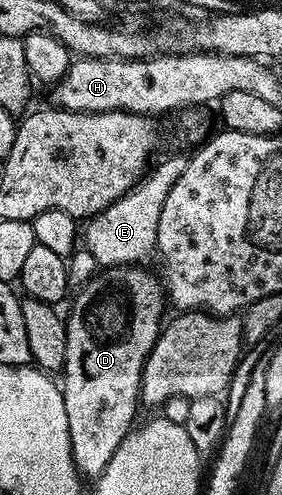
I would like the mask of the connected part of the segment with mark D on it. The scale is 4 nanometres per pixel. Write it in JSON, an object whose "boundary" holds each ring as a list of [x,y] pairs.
{"boundary":[[[147,266],[104,267],[78,289],[70,301],[71,313],[66,313],[67,360],[61,369],[61,387],[65,402],[65,418],[69,418],[71,456],[80,477],[98,478],[109,466],[117,446],[136,423],[135,411],[141,408],[139,391],[143,377],[143,363],[149,358],[164,323],[165,287],[162,279]]]}

